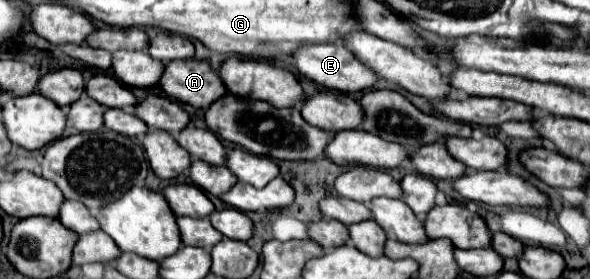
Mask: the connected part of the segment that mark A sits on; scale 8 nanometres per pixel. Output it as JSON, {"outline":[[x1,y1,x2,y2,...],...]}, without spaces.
{"outline":[[200,60,170,62,160,80,160,88,170,98,204,110,228,92,220,74,214,72,208,62]]}

